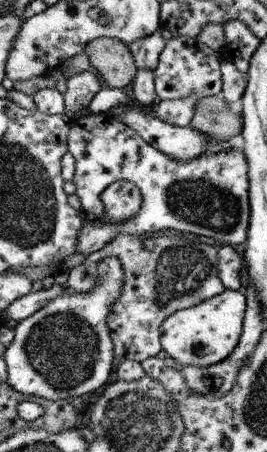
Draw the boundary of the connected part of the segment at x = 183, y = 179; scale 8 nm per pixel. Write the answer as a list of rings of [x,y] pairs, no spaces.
[[[105,112],[88,113],[72,120],[69,152],[76,159],[73,180],[76,185],[75,194],[82,202],[81,210],[84,210],[88,221],[98,221],[105,216],[101,200],[103,191],[114,182],[124,180],[132,182],[138,188],[141,193],[141,208],[134,217],[119,226],[118,235],[144,237],[148,234],[176,230],[207,239],[220,246],[238,246],[247,242],[251,219],[250,176],[247,174],[247,156],[242,150],[227,147],[214,153],[204,153],[202,157],[192,158],[191,161],[178,161],[163,154],[154,146],[149,146],[138,132]]]

